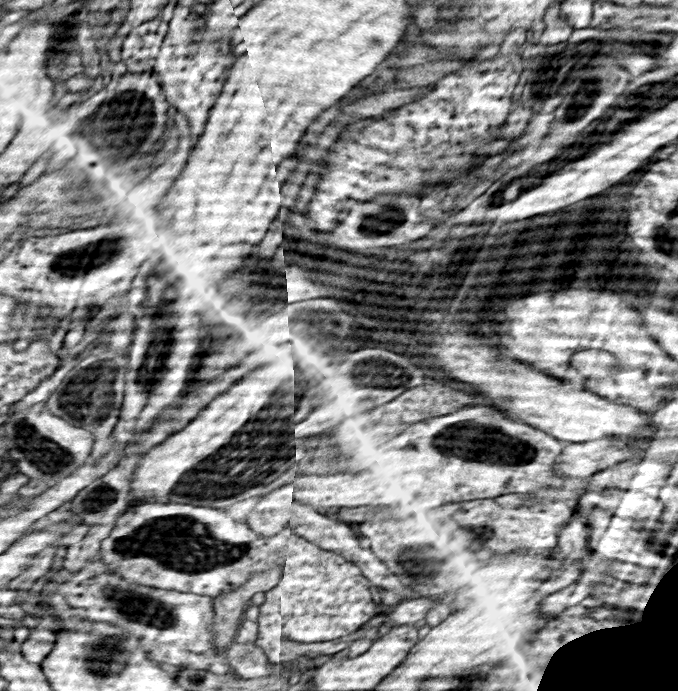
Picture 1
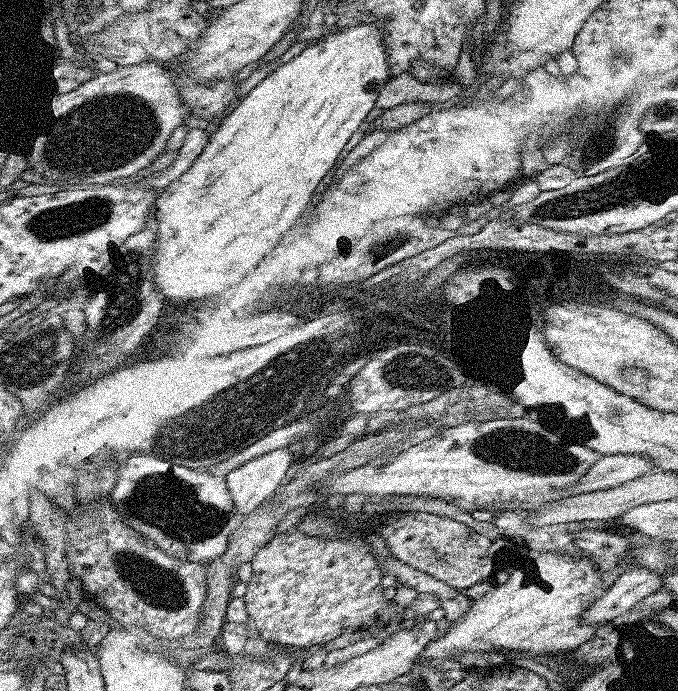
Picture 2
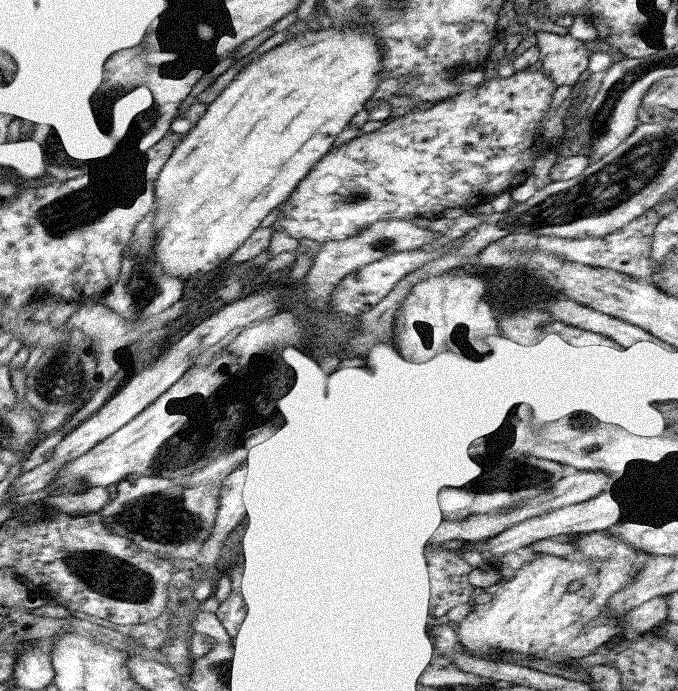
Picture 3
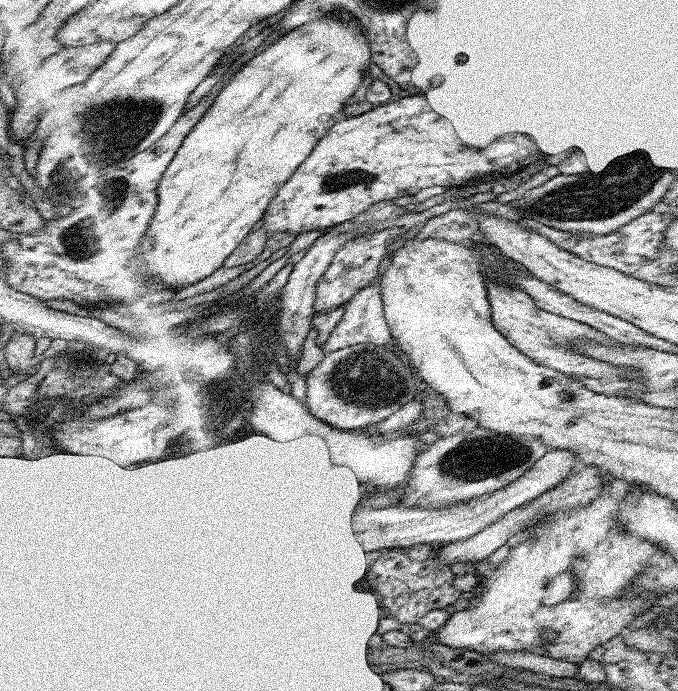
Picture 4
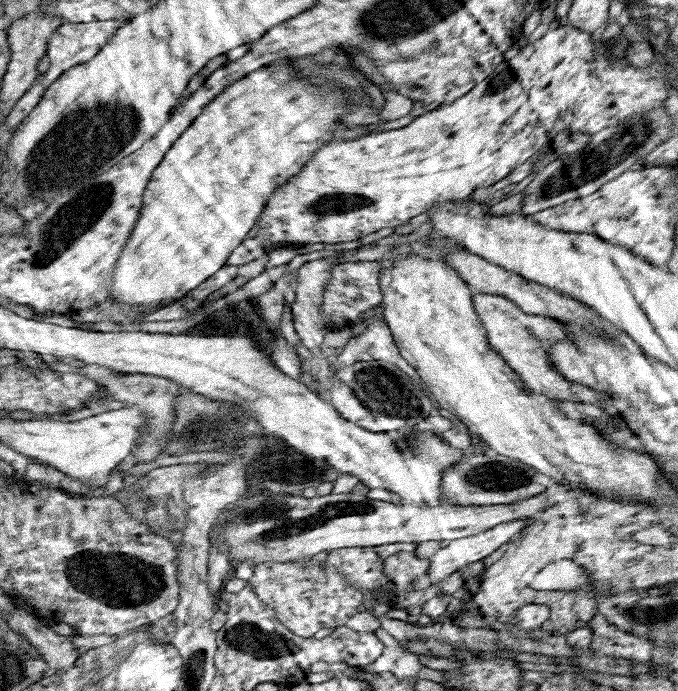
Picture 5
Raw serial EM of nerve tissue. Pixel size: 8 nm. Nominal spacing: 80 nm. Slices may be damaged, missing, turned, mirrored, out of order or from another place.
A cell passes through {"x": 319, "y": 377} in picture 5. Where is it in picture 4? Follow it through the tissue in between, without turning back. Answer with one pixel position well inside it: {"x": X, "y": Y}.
{"x": 298, "y": 296}

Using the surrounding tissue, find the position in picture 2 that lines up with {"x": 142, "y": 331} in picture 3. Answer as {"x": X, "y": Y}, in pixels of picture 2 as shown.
{"x": 112, "y": 341}

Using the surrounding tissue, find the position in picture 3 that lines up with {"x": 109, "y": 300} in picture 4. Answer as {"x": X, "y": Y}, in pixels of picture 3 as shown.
{"x": 89, "y": 293}

